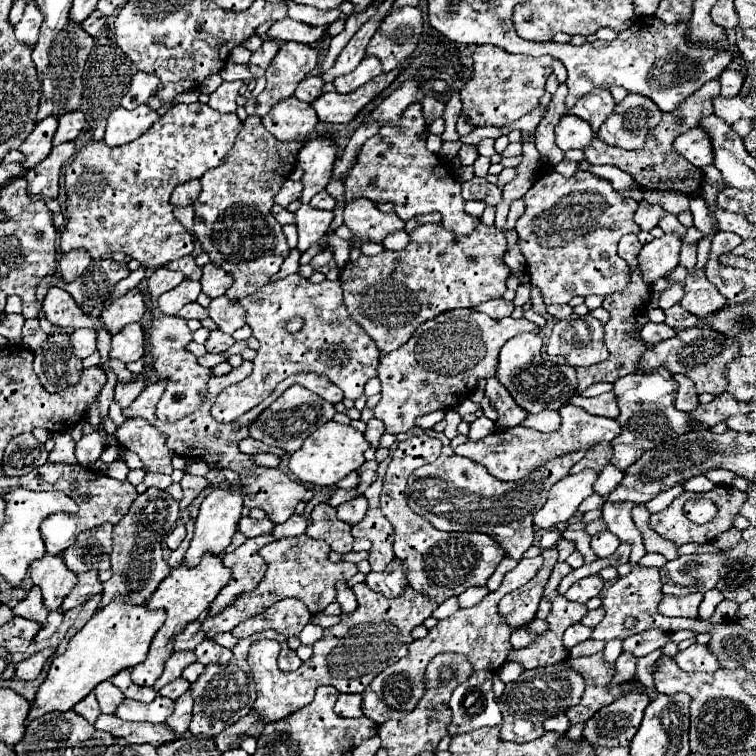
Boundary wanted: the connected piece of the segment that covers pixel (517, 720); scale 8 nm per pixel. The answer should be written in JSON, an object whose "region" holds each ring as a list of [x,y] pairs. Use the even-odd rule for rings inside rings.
{"region":[[[565,660],[553,664],[553,666],[541,666],[533,670],[525,670],[519,680],[505,684],[505,692],[497,698],[497,704],[503,714],[499,738],[511,740],[511,742],[529,742],[535,738],[541,738],[545,734],[543,722],[551,716],[565,714],[567,708],[581,702],[585,690],[583,676],[569,668]]]}

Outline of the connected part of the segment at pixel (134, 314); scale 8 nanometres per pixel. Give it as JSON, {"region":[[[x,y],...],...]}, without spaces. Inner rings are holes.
{"region":[[[133,288],[125,296],[117,298],[111,304],[107,304],[105,310],[101,312],[101,320],[107,326],[109,334],[117,334],[127,324],[139,322],[141,316],[143,316],[143,312],[145,312],[143,294],[137,288]]]}

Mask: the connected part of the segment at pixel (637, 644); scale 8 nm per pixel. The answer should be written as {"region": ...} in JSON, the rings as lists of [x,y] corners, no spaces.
{"region":[[[645,630],[635,636],[629,636],[623,640],[623,652],[629,652],[633,656],[647,656],[653,650],[663,648],[669,642],[669,634],[663,630]]]}

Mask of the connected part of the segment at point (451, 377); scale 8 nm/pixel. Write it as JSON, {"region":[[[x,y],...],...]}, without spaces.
{"region":[[[457,308],[427,320],[409,342],[381,356],[377,378],[383,390],[379,404],[373,408],[375,418],[385,422],[387,432],[399,434],[411,430],[415,420],[429,412],[461,404],[471,396],[479,378],[495,376],[501,346],[521,332],[539,332],[539,328],[525,318],[493,320],[473,308]]]}

